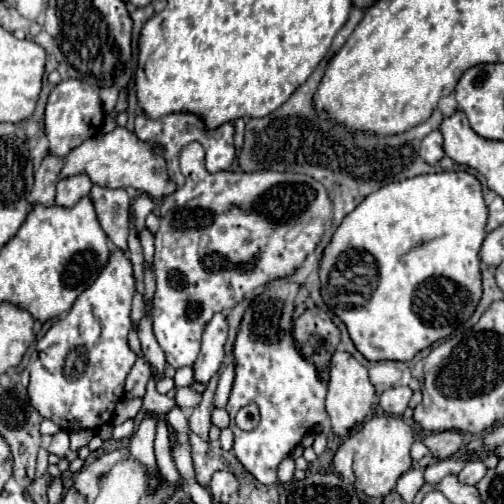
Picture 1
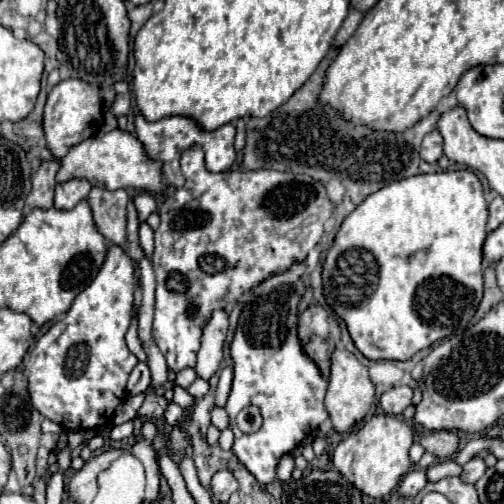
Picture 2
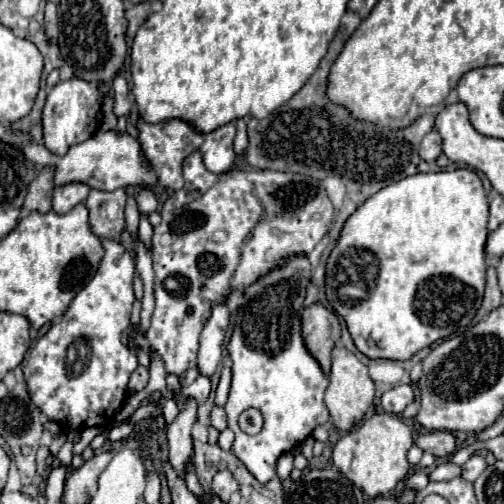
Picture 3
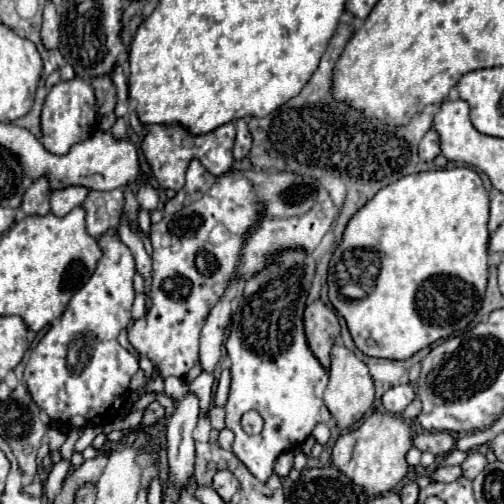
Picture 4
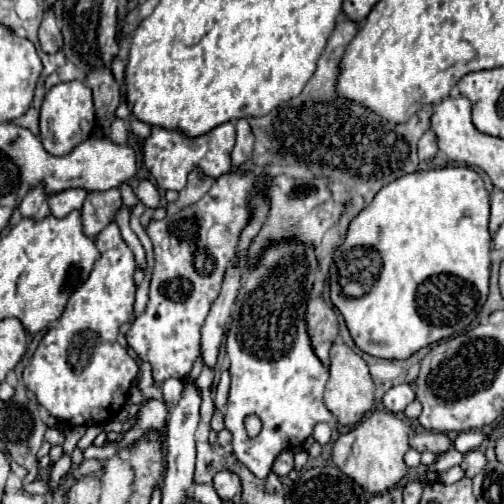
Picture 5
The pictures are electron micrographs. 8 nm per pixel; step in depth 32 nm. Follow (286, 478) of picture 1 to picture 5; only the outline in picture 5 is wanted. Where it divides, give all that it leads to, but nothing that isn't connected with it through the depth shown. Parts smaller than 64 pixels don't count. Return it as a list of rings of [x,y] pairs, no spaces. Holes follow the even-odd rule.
[[[284,450],[276,456],[272,472],[276,472],[278,476],[288,476],[288,472],[294,468],[294,452],[292,450]]]

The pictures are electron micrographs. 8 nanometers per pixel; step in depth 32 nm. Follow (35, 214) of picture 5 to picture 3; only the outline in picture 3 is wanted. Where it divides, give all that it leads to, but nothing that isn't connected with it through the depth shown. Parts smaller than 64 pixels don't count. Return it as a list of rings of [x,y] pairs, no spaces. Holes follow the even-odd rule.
[[[44,168],[42,172],[36,174],[36,178],[32,180],[30,188],[28,188],[28,194],[24,198],[24,210],[26,212],[40,212],[40,214],[46,214],[50,208],[52,208],[52,170],[50,168]]]

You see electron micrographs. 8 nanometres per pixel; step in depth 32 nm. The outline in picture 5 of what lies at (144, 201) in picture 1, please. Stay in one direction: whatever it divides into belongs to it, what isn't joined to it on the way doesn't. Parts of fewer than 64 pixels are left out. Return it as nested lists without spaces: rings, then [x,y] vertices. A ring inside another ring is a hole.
[[[140,180],[136,194],[138,194],[138,200],[148,208],[156,208],[159,205],[160,194],[158,194],[158,188],[150,180]]]

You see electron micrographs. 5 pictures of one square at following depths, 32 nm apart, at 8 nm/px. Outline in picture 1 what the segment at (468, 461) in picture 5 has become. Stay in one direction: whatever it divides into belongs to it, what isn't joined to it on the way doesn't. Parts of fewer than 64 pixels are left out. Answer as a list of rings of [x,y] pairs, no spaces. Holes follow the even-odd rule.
[[[474,458],[474,460],[466,462],[466,466],[462,468],[462,472],[458,474],[458,480],[464,482],[464,484],[476,484],[478,480],[482,480],[484,472],[486,472],[484,462],[480,458]]]

